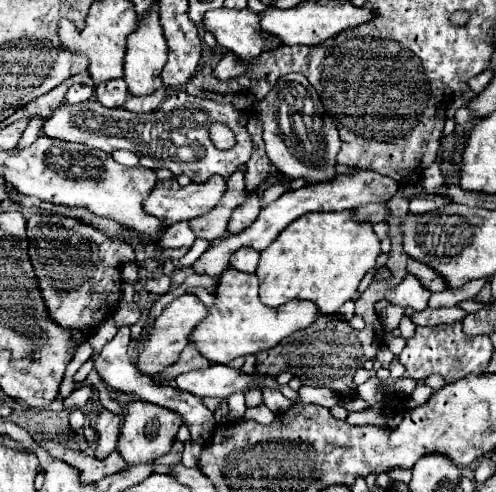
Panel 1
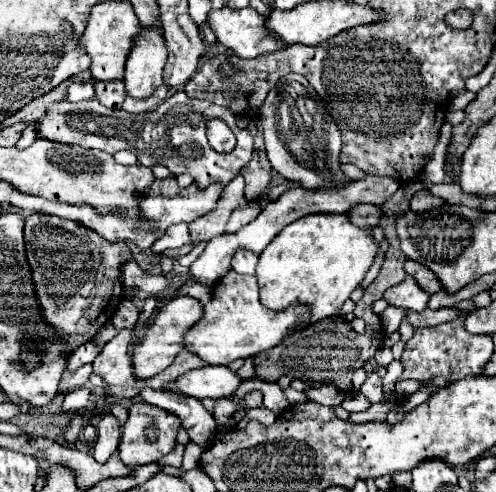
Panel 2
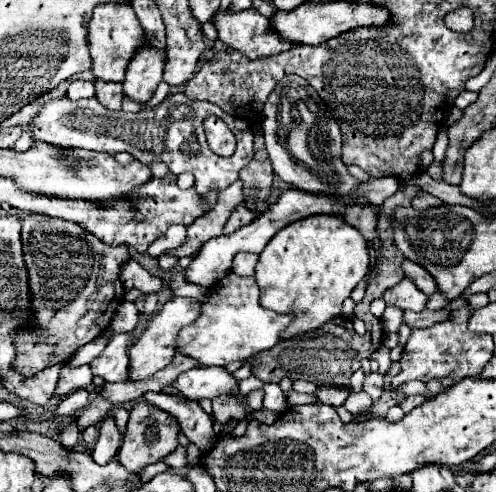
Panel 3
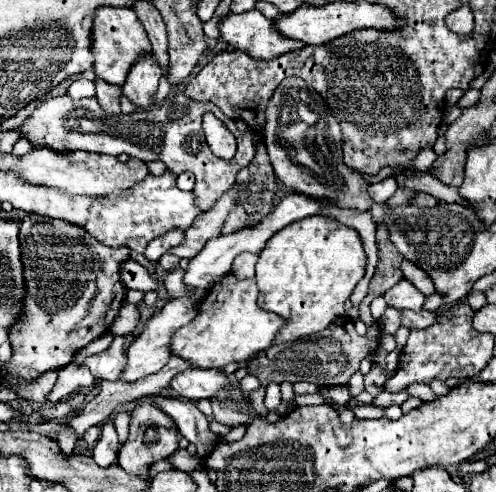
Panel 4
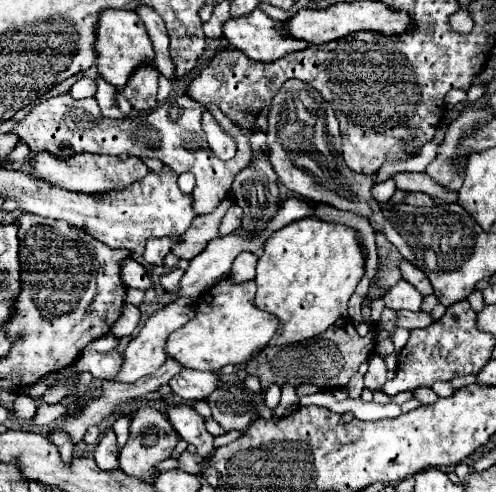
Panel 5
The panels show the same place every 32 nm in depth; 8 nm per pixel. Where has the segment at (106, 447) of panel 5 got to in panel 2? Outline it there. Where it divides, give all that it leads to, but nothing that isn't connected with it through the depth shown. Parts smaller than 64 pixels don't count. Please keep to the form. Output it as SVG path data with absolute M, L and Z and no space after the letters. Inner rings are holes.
M104 414L98 420L98 440L94 444L94 454L92 454L94 460L100 464L106 462L118 450L118 444L120 444L118 420L112 414Z

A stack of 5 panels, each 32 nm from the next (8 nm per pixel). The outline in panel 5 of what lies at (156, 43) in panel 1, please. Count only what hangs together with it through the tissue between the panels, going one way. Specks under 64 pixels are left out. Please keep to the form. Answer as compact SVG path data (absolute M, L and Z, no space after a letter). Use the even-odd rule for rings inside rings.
M144 66L138 68L132 74L132 80L124 88L124 96L132 104L134 110L138 112L150 112L152 108L158 106L156 100L156 90L158 90L158 70L154 66Z

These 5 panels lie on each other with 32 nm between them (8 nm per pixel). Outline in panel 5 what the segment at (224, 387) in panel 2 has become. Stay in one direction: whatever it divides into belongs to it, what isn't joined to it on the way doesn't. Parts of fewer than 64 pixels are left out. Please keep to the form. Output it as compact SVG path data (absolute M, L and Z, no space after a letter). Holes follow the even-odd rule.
M185 368L170 380L170 388L184 400L204 400L216 390L216 374Z

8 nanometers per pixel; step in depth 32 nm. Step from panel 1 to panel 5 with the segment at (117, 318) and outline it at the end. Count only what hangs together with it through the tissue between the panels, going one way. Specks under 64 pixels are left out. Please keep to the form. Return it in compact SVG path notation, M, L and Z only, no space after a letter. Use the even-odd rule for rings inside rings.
M126 304L124 310L122 310L122 314L120 314L120 318L112 326L112 334L116 338L132 336L134 330L136 330L136 326L138 326L138 322L140 322L140 310L136 306L132 306L132 304Z

